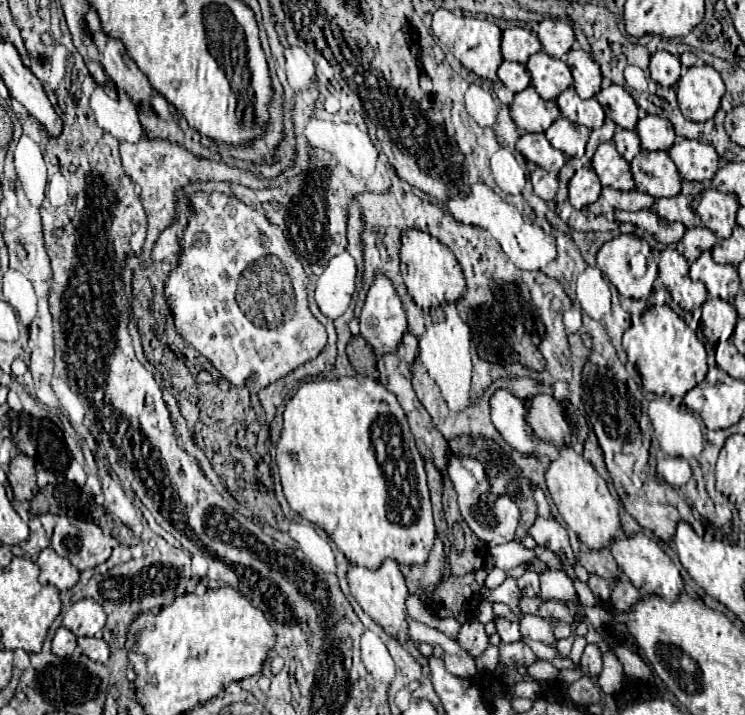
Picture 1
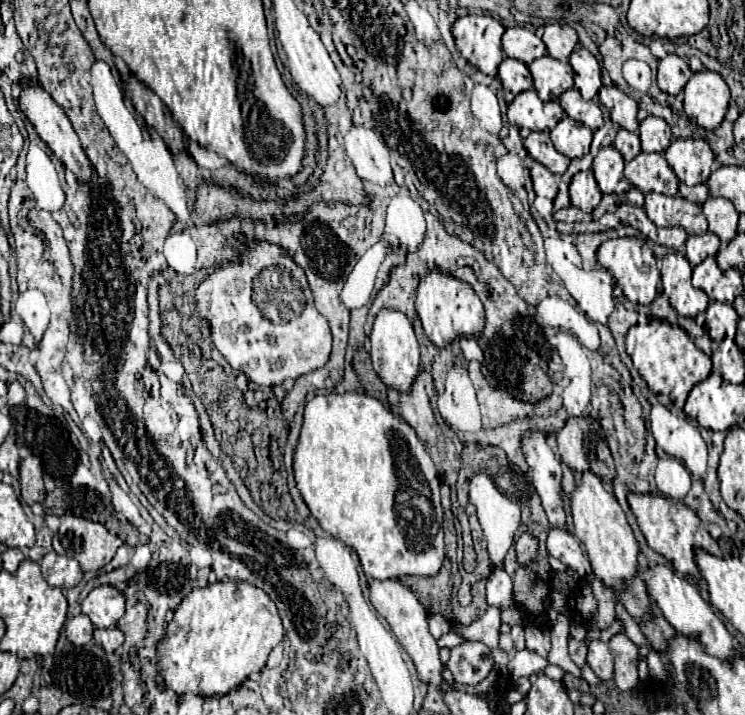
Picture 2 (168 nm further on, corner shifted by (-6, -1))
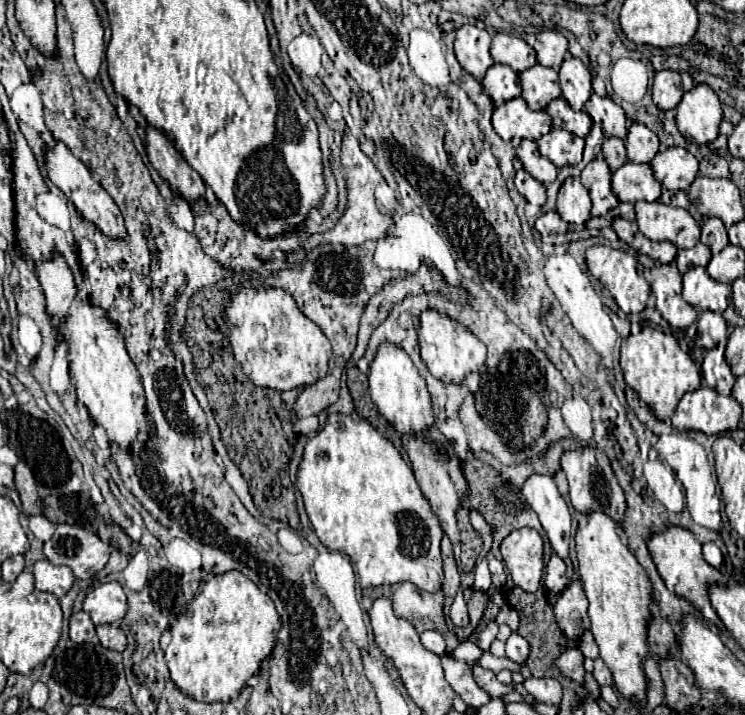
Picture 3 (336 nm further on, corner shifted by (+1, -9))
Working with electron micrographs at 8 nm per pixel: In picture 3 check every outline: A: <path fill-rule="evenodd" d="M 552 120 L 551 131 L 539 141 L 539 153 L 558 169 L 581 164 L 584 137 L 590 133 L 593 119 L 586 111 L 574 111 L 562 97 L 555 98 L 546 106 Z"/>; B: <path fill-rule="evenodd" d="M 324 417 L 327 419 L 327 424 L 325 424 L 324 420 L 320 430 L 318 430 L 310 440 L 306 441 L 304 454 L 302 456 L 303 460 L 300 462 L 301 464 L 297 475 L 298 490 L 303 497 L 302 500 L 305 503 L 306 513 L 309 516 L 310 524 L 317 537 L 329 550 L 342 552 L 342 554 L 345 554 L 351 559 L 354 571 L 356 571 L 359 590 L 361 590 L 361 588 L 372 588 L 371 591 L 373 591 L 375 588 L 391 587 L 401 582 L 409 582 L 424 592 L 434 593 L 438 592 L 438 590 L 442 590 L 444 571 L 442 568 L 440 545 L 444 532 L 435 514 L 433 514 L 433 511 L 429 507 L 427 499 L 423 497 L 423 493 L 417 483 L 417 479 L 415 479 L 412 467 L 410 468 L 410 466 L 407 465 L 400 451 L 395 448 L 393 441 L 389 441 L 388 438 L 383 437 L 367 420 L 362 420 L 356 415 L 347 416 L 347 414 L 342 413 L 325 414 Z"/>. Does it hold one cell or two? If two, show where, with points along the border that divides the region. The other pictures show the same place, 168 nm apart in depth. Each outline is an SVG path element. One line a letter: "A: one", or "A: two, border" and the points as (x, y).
A: two, border (552, 127), (559, 126), (583, 138)
B: one

